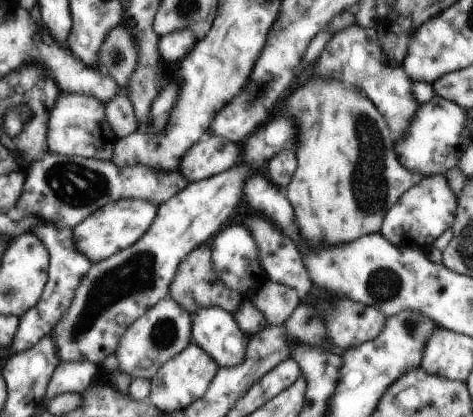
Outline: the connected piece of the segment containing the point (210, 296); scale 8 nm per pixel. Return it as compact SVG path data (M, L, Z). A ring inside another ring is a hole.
M209 244L195 248L191 253L188 253L187 259L179 265L177 275L173 280L173 291L168 293L192 317L201 308L220 307L233 313L244 301L244 295L230 290L219 279L218 275L215 275L216 271L213 271L211 263L213 263L212 250Z

